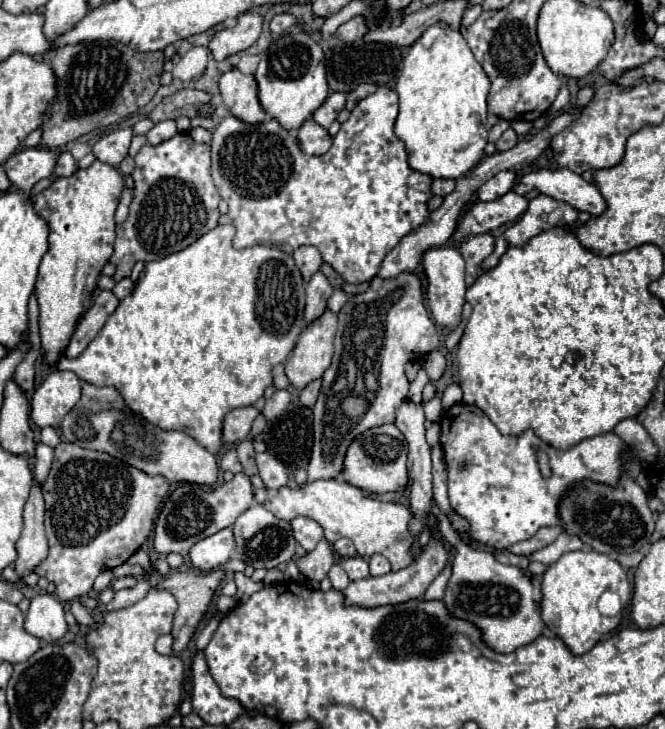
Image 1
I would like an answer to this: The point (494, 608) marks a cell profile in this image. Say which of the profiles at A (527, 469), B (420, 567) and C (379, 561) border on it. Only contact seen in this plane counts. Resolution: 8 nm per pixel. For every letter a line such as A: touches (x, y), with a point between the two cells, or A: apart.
A: touches (484, 546)
B: touches (445, 543)
C: apart

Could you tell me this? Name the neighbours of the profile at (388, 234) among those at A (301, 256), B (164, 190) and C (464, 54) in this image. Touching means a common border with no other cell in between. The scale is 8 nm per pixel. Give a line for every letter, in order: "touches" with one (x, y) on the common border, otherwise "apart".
A: touches (314, 247)
B: touches (211, 173)
C: touches (402, 140)

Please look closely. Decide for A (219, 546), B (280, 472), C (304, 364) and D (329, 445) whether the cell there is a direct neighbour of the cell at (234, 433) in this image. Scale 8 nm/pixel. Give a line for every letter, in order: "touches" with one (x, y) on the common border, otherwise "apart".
A: apart
B: apart
C: apart
D: apart

